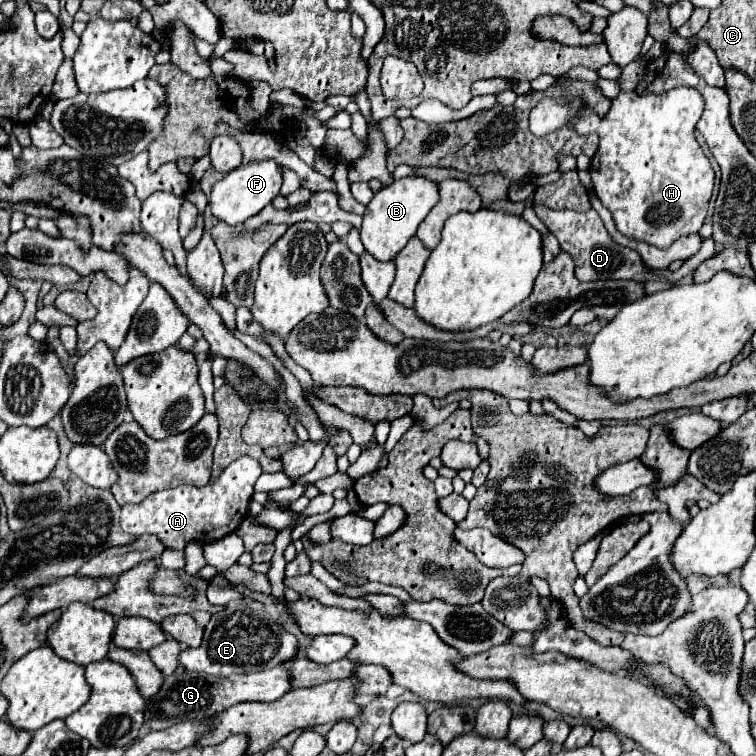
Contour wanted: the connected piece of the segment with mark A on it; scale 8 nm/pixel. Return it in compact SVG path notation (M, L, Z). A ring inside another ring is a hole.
M240 457L232 461L222 475L204 487L180 485L174 489L164 489L148 495L136 505L122 505L120 525L130 535L156 535L164 547L184 549L190 541L210 543L222 539L238 529L242 519L248 515L248 505L254 493L254 483L262 475L262 467L252 457Z

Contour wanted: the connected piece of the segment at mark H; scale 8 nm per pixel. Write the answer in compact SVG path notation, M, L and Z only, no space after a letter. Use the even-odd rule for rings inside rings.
M672 87L664 93L646 93L646 95L624 91L612 101L606 117L599 118L592 111L588 109L583 111L581 108L583 108L581 99L572 101L544 99L530 115L530 131L534 135L546 135L569 122L578 134L593 132L598 134L600 145L590 163L592 187L602 205L612 213L616 229L626 237L656 245L660 249L670 247L682 235L698 233L700 227L704 225L714 185L712 165L694 137L696 123L704 111L702 95L692 87Z

